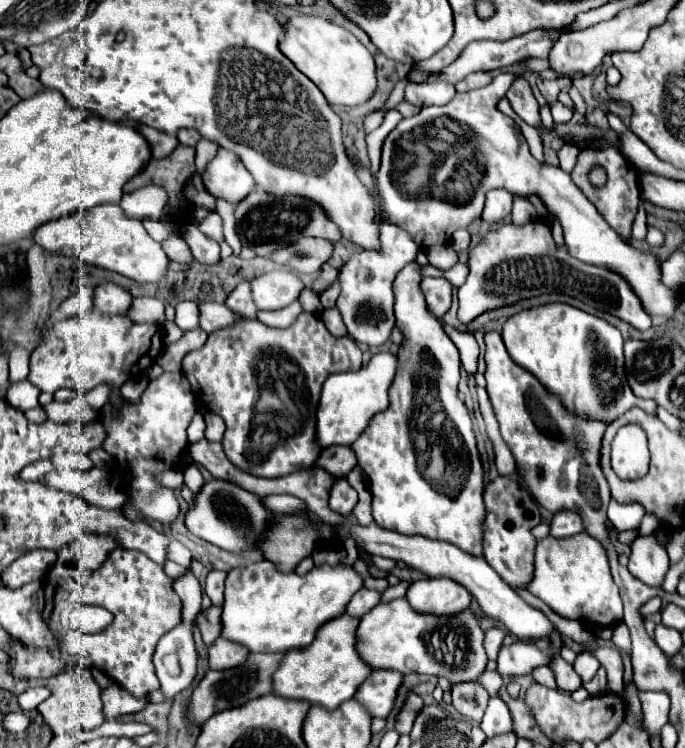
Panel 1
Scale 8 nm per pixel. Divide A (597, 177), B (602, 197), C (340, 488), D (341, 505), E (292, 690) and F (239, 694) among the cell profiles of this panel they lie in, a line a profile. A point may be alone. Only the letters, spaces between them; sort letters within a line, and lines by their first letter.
A
B
C D
E
F

